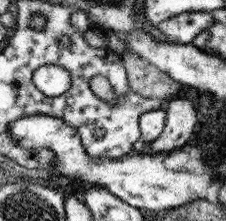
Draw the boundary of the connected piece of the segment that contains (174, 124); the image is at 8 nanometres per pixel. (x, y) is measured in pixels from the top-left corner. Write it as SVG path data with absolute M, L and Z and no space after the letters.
M181 98L170 100L166 113L165 129L154 142L147 145L148 153L158 155L178 150L193 136L198 117L190 101Z

